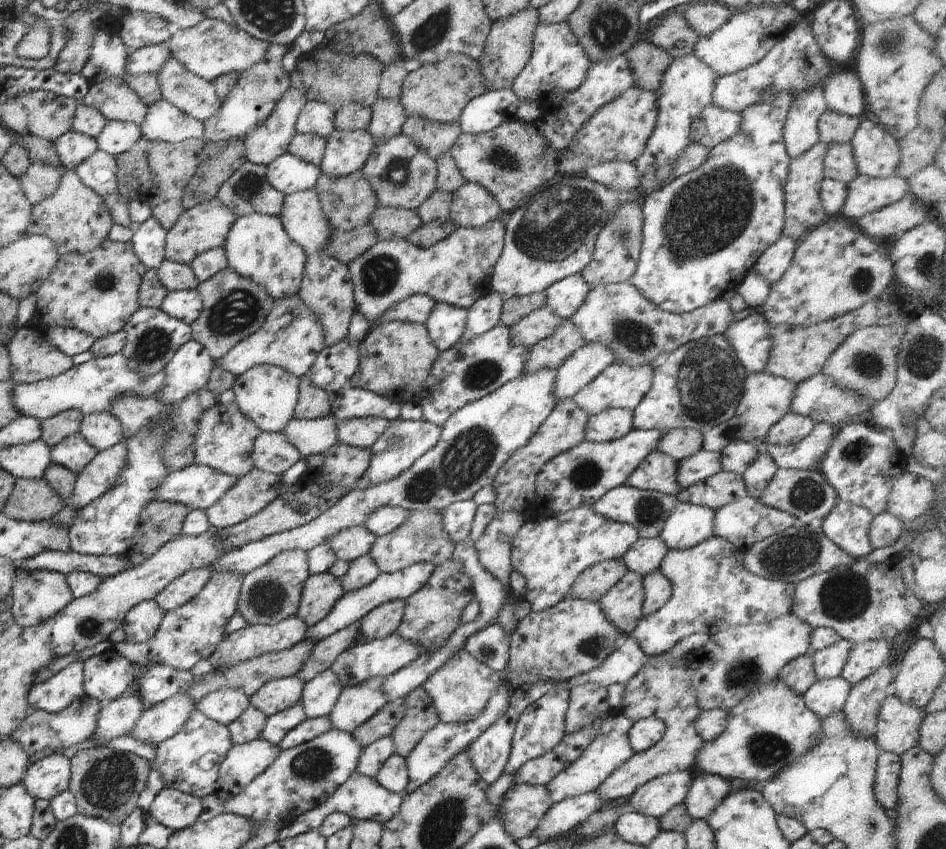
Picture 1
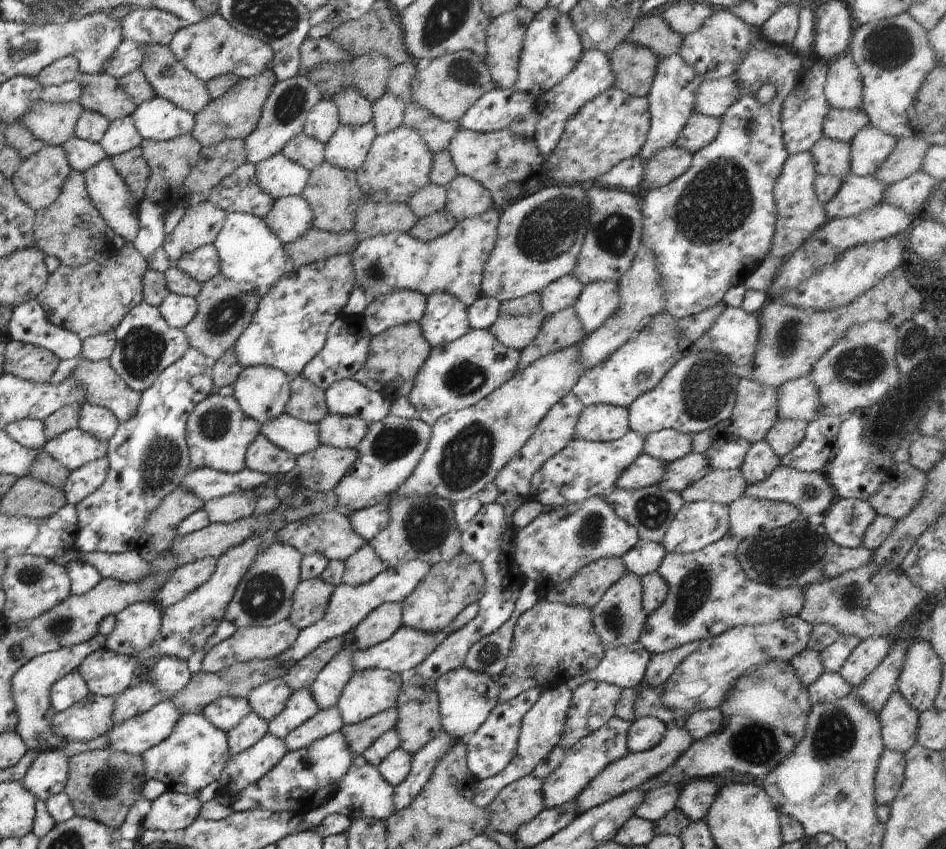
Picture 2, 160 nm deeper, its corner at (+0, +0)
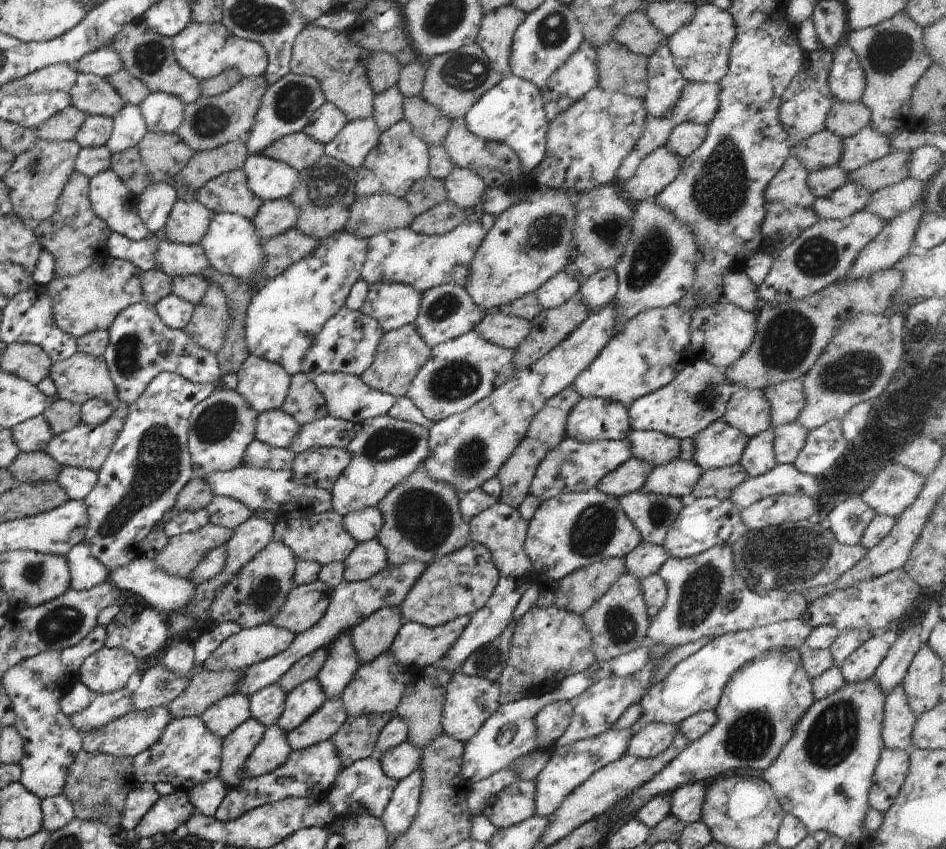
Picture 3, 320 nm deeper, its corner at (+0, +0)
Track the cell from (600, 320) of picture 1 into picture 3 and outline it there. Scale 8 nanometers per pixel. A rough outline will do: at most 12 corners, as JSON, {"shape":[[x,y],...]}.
{"shape":[[602,270],[581,285],[579,294],[591,313],[612,304],[616,272]]}

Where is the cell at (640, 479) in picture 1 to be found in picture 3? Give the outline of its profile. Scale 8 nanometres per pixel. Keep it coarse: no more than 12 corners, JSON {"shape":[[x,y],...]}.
{"shape":[[631,457],[600,480],[597,490],[616,499],[640,490],[654,470]]}

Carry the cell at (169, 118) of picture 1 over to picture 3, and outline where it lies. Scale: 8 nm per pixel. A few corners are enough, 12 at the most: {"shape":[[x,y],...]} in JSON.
{"shape":[[164,92],[148,94],[138,108],[147,131],[176,133],[185,105]]}

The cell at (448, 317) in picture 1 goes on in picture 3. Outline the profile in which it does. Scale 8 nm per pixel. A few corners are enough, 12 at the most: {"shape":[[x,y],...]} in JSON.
{"shape":[[465,288],[422,293],[413,326],[432,349],[471,332],[484,316]]}

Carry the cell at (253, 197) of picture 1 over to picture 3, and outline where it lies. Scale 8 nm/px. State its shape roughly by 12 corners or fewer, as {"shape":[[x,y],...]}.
{"shape":[[243,169],[206,182],[195,194],[216,213],[254,220],[263,201]]}

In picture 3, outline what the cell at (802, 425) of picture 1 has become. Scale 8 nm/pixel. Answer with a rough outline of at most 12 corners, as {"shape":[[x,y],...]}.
{"shape":[[789,423],[774,427],[777,464],[793,464],[808,430]]}

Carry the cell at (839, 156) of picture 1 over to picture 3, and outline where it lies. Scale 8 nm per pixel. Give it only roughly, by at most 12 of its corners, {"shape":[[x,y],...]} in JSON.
{"shape":[[825,129],[798,144],[810,173],[838,166],[843,140]]}

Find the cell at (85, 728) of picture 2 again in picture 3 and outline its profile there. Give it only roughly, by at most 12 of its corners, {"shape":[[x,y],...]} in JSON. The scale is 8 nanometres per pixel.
{"shape":[[126,688],[97,695],[72,714],[80,734],[133,712]]}

